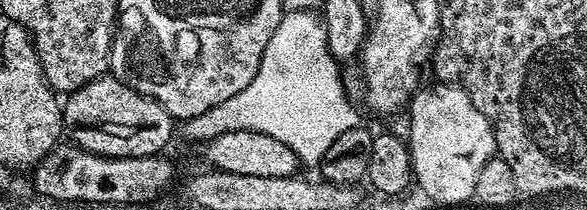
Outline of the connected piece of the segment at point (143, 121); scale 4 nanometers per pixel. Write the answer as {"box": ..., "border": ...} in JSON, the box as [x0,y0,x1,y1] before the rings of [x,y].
{"box":[61,74,173,156],"border":[[[110,74],[98,76],[93,82],[89,82],[85,86],[81,86],[77,89],[76,92],[70,93],[70,95],[62,101],[61,107],[63,109],[63,126],[70,143],[76,144],[79,148],[89,150],[93,154],[101,154],[102,156],[154,156],[162,153],[164,151],[163,147],[171,140],[171,124],[173,125],[173,118],[165,110],[165,106],[163,106],[161,102],[143,96],[137,90],[133,90],[129,86],[125,86],[116,76]]]}

